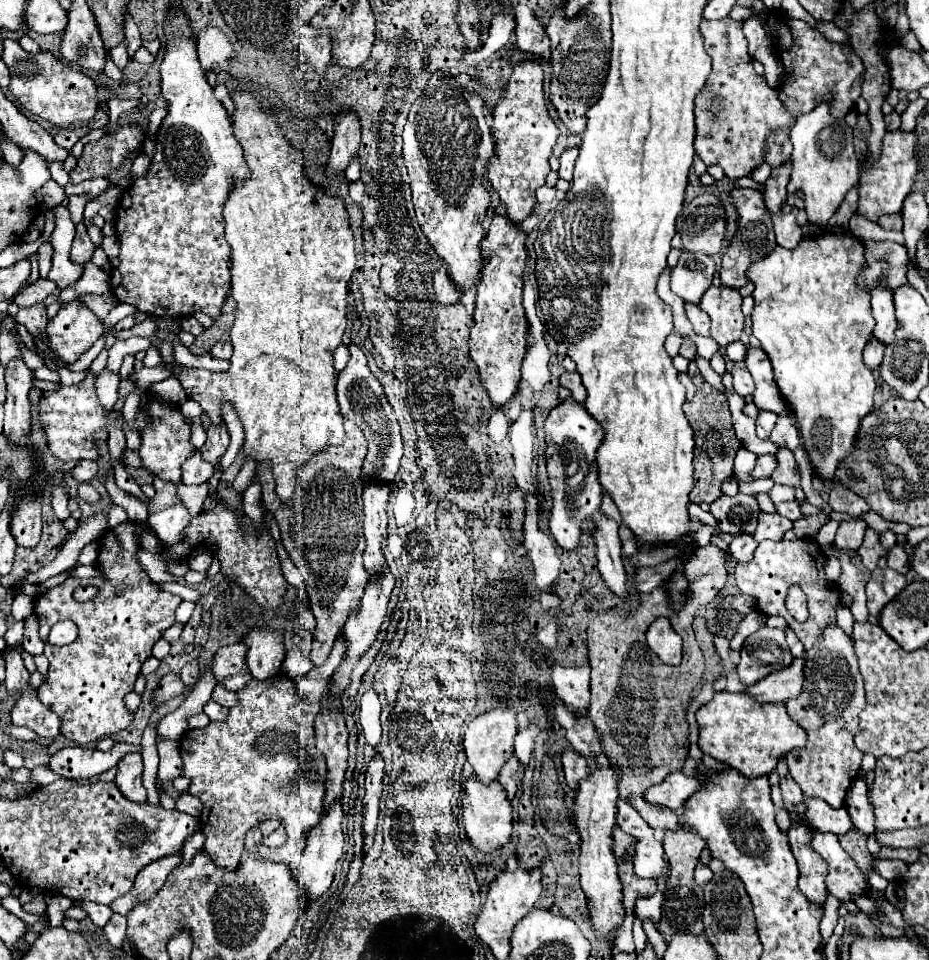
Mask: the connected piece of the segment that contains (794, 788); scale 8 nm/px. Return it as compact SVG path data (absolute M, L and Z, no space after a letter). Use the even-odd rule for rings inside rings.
M785 758L779 760L777 764L777 774L781 778L781 792L783 792L783 802L785 808L793 814L793 810L797 810L797 814L803 814L803 802L801 802L801 788L795 784L795 780L789 776L787 772L787 762Z

